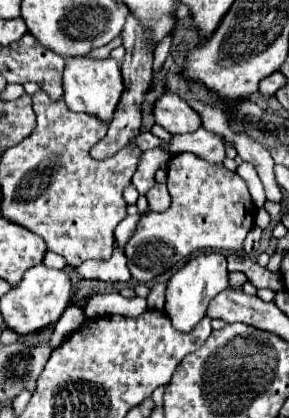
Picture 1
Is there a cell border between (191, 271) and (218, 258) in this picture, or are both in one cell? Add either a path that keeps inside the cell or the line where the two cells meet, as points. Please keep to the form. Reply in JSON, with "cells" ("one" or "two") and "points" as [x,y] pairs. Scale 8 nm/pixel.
{"cells":"one","points":[[192,279]]}

